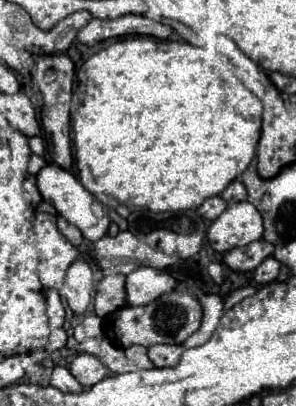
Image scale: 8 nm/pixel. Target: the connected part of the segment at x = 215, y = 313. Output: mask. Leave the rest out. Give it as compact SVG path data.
M202 295L200 303L206 309L206 315L204 315L204 321L200 327L200 335L192 335L192 341L186 341L186 345L184 345L186 349L204 345L204 341L208 341L208 337L212 337L212 333L216 331L216 325L220 323L222 313L224 313L224 303L222 303L220 295Z

